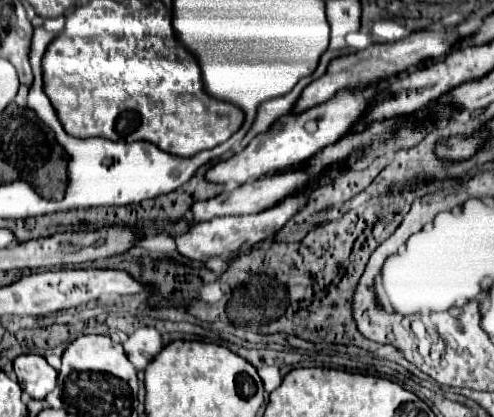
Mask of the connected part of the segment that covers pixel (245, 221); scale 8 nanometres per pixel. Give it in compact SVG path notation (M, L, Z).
M295 195L295 197L287 197L283 203L257 213L257 215L243 215L243 217L215 217L211 221L203 221L197 223L191 231L183 233L181 237L175 239L177 243L177 251L191 259L191 261L201 261L205 263L209 257L213 255L225 255L225 253L239 253L241 249L249 249L255 243L273 237L297 211L301 205L305 205L307 195Z

